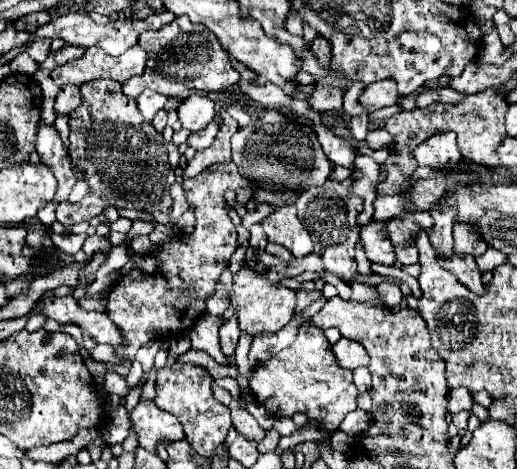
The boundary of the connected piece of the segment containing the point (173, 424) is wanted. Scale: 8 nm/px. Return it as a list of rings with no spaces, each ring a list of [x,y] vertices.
[[[138,403],[132,411],[134,431],[138,433],[138,443],[142,449],[156,453],[156,445],[160,441],[178,441],[184,437],[184,429],[180,421],[156,407],[154,403]]]

